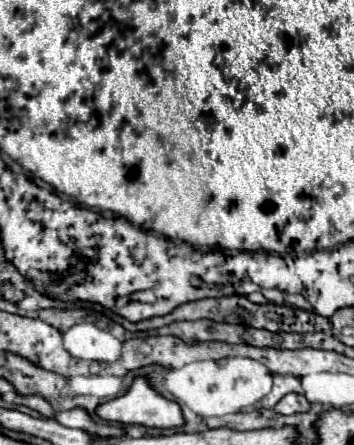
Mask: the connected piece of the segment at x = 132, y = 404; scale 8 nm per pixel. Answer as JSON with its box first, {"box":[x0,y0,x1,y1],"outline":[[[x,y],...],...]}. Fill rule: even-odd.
{"box":[97,379,183,429],"outline":[[[135,379],[125,395],[99,405],[97,415],[105,421],[139,423],[157,429],[171,429],[183,425],[181,407],[157,395],[145,379]]]}

